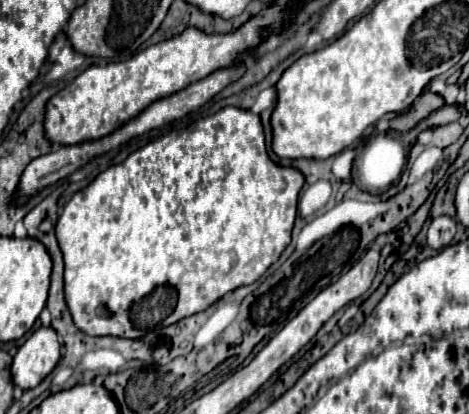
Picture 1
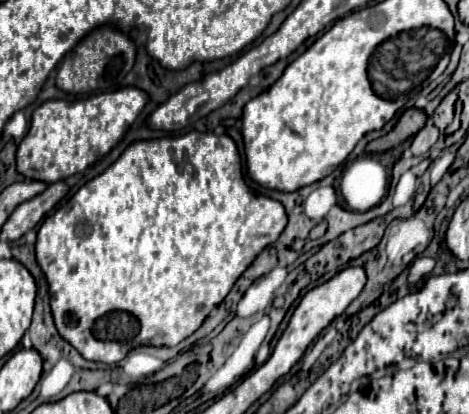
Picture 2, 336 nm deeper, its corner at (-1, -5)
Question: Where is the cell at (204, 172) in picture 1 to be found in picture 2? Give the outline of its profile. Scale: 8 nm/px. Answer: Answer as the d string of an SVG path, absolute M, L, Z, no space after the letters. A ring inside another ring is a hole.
M192 130L182 136L172 136L172 138L164 136L156 140L132 142L108 170L104 170L100 176L86 182L68 202L64 202L54 214L44 218L44 222L38 228L38 236L36 236L36 262L48 280L50 308L52 308L58 334L66 342L70 342L80 352L82 358L114 364L114 362L120 362L130 350L138 346L168 346L170 348L170 346L180 344L190 334L194 334L202 326L210 310L226 298L234 282L252 264L252 260L266 246L276 242L284 226L286 226L284 206L280 206L280 202L276 200L258 196L244 182L240 154L238 154L234 140L230 136L216 136L216 134ZM108 312L128 312L132 316L110 316Z

